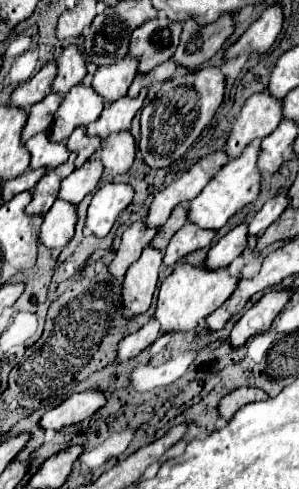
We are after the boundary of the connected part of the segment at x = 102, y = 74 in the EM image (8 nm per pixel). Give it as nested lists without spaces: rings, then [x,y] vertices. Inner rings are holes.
[[[125,55],[121,61],[97,69],[93,77],[93,89],[97,89],[97,93],[109,103],[127,93],[135,75],[137,75],[137,57]]]

